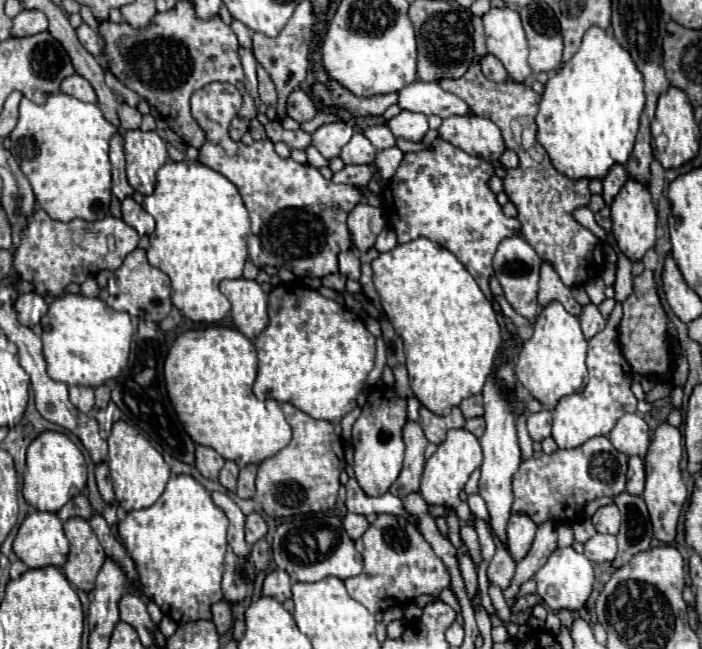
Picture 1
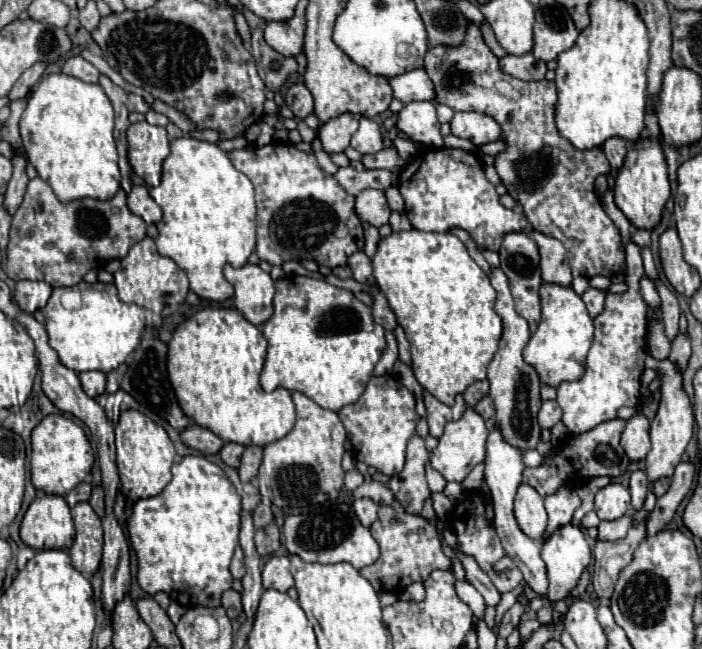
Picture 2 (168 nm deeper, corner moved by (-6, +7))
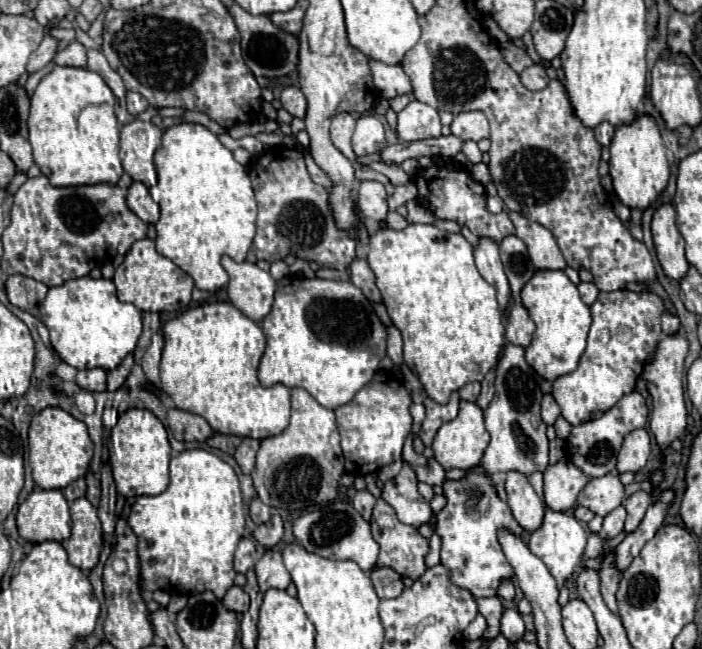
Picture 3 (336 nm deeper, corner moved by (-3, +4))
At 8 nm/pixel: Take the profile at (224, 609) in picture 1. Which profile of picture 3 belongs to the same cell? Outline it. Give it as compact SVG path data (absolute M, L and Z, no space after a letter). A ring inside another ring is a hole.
M231 586L223 598L223 606L227 610L233 610L237 614L243 614L245 610L249 610L249 596L243 592L243 588L239 586Z

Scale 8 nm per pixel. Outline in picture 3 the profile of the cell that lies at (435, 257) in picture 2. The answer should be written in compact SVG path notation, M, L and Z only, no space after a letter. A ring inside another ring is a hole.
M409 224L405 230L377 230L371 236L367 260L389 318L403 334L405 362L411 372L417 372L427 396L445 404L453 390L459 390L469 382L481 382L481 378L485 378L497 364L499 350L505 344L505 326L497 306L495 288L481 278L471 244L461 234L449 234L437 226Z

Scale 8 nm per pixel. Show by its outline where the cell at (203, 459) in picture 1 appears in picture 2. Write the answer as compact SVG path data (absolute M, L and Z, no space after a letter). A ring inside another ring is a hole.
M196 423L188 425L188 427L180 433L180 439L182 439L188 447L198 449L198 451L202 451L202 453L206 453L206 455L218 453L218 451L222 449L222 445L224 445L224 441L222 441L218 435L214 435L210 429L200 427L200 425L196 425Z

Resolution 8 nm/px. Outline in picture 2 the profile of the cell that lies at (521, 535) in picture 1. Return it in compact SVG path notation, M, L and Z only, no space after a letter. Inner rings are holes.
M526 483L518 487L516 499L514 499L514 515L520 525L520 529L530 539L540 539L548 525L548 515L544 509L544 501L538 495L538 491Z

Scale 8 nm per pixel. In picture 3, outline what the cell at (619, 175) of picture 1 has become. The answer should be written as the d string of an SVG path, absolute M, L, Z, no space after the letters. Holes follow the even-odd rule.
M603 122L603 124L595 126L595 128L593 128L593 132L595 132L595 138L597 138L597 142L599 142L601 146L609 146L609 144L611 144L611 140L613 140L615 128L613 128L611 124Z

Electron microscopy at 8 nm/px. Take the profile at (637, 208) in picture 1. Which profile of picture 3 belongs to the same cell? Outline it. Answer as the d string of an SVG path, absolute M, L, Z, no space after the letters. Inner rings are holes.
M639 116L633 124L619 126L615 130L609 152L611 152L609 168L613 178L613 190L625 206L645 210L655 200L659 200L669 180L669 162L667 162L667 148L659 134L659 126L651 116Z

